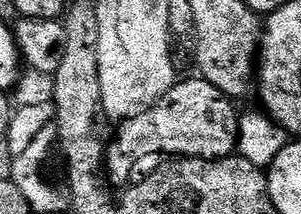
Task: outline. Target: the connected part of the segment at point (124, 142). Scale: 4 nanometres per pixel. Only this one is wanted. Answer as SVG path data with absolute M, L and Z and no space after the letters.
M202 77L195 79L180 78L162 97L151 106L150 111L141 113L132 119L122 120L115 140L110 140L105 151L105 171L117 182L126 184L131 174L139 167L139 162L146 155L163 155L159 157L182 157L185 159L226 159L236 154L239 146L239 116L236 104L217 85L209 85Z

